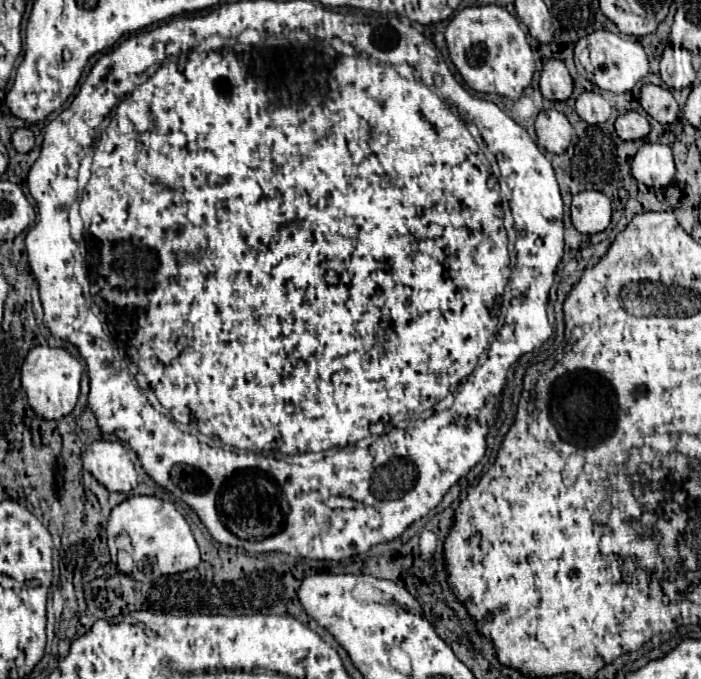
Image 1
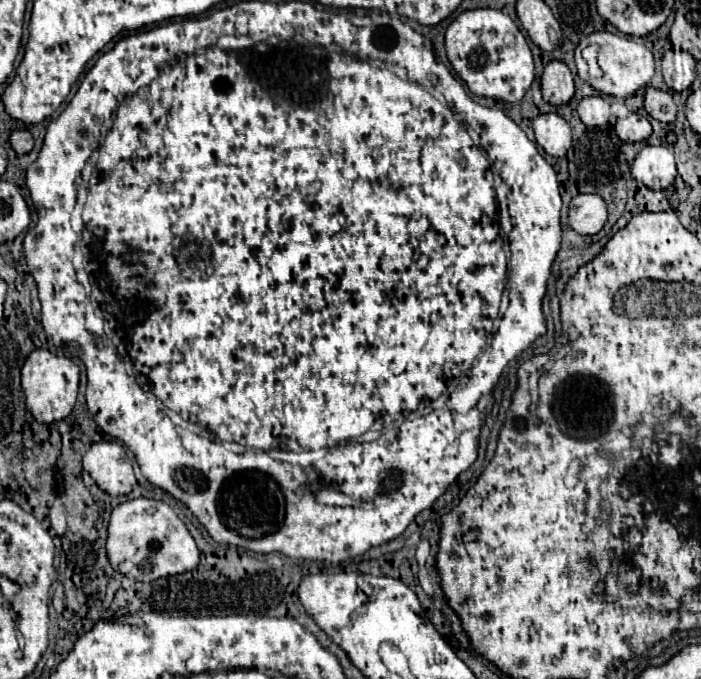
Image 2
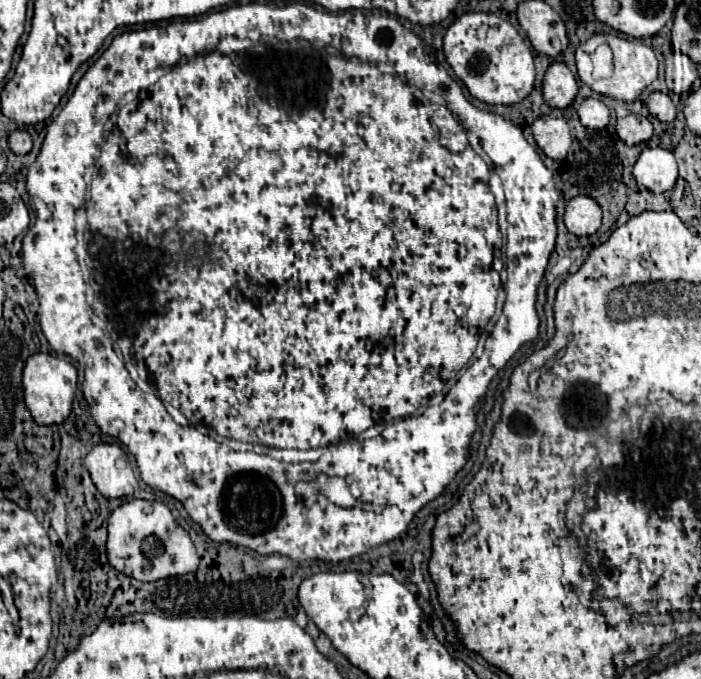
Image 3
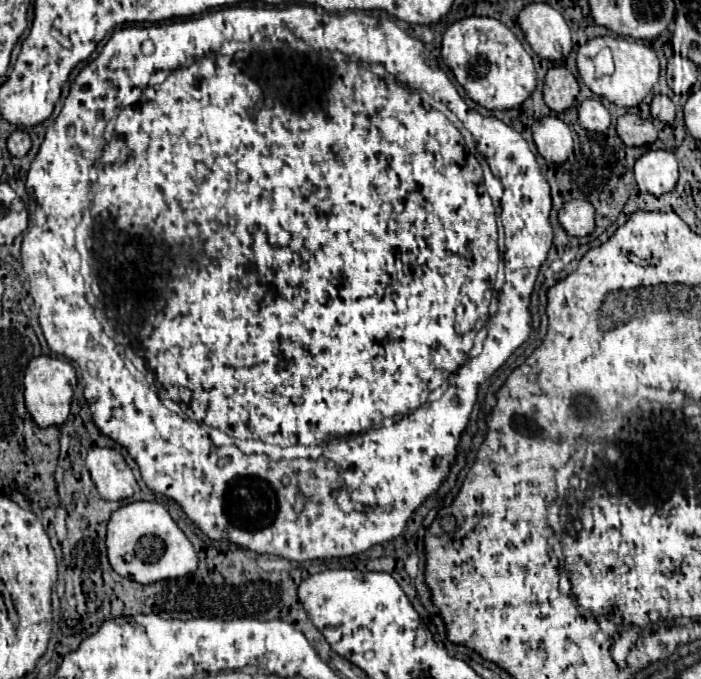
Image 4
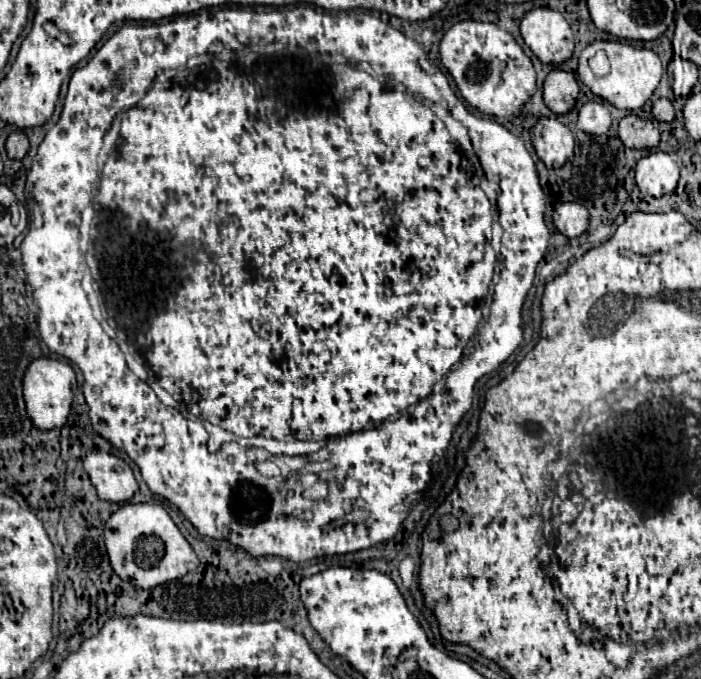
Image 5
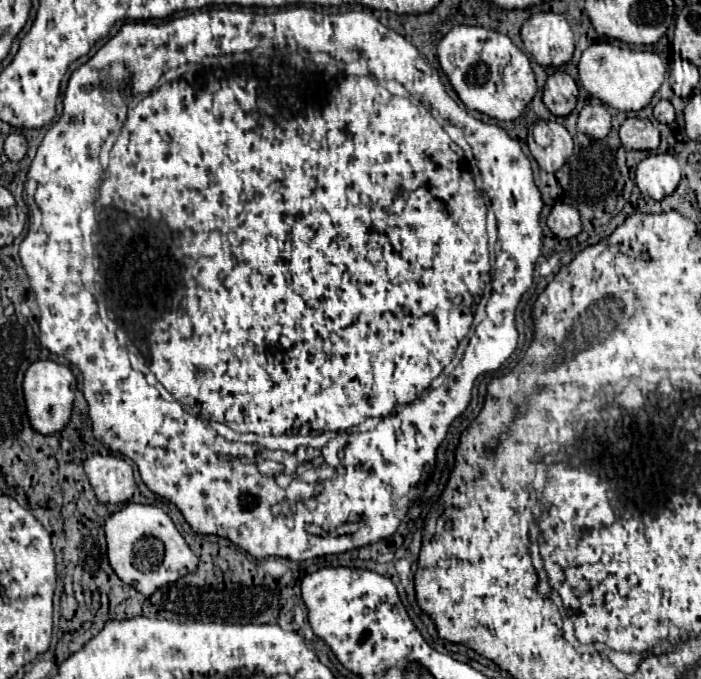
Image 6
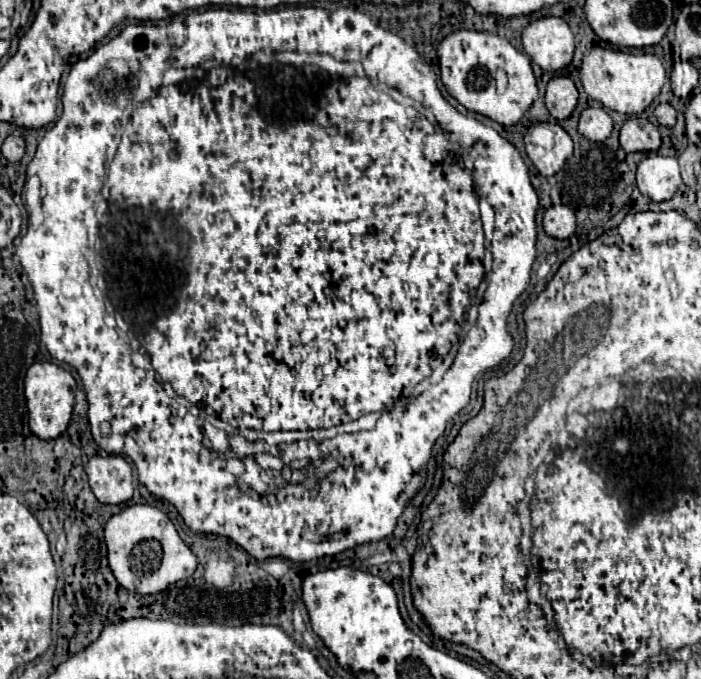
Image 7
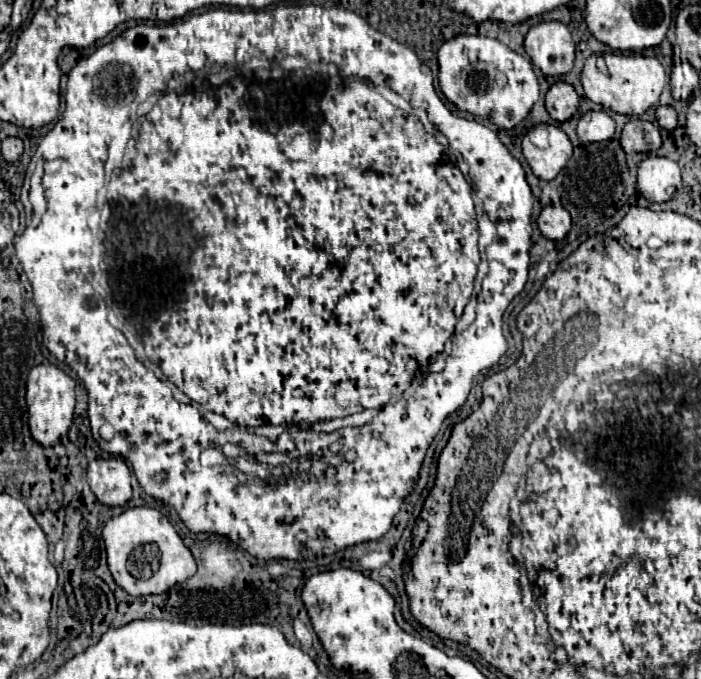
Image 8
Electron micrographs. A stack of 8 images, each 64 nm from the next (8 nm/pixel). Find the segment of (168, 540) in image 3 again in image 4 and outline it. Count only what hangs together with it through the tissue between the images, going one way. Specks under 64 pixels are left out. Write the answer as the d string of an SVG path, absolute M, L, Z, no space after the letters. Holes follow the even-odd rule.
M128 502L112 512L108 520L106 548L114 572L132 578L134 582L144 586L158 580L186 576L198 568L198 556L194 546L170 518L168 510L158 502ZM142 540L146 540L146 546ZM140 546L146 548L146 554L140 554Z

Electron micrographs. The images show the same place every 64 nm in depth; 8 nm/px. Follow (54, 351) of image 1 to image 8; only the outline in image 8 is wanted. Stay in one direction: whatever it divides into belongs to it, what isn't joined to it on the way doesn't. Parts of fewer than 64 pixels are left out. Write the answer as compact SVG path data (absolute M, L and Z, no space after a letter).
M50 364L34 366L26 382L26 404L28 404L28 424L32 438L42 446L54 446L66 438L74 414L74 388L76 382L64 374L60 368Z

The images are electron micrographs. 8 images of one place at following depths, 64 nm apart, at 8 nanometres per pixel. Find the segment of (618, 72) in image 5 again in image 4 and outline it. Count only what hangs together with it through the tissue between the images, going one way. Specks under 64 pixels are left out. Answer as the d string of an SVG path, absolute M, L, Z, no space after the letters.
M604 36L604 38L594 38L590 40L586 46L580 48L578 56L584 56L584 58L592 58L600 48L610 48L612 50L612 56L614 56L614 64L616 64L616 70L612 76L602 76L602 78L594 78L588 70L580 70L580 76L584 78L584 84L598 96L610 100L612 104L616 106L624 106L624 108L634 108L638 106L652 90L652 86L658 82L658 76L660 76L660 62L658 62L658 56L656 52L642 44L642 42L636 42L636 40L628 40L628 38L614 38L614 36Z

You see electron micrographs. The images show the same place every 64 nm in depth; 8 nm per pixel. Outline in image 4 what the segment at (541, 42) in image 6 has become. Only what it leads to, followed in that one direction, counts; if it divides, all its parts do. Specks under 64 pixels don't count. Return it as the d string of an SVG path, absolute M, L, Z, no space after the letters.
M530 4L520 16L518 24L530 48L544 60L560 62L572 50L570 28L562 14L548 4Z

